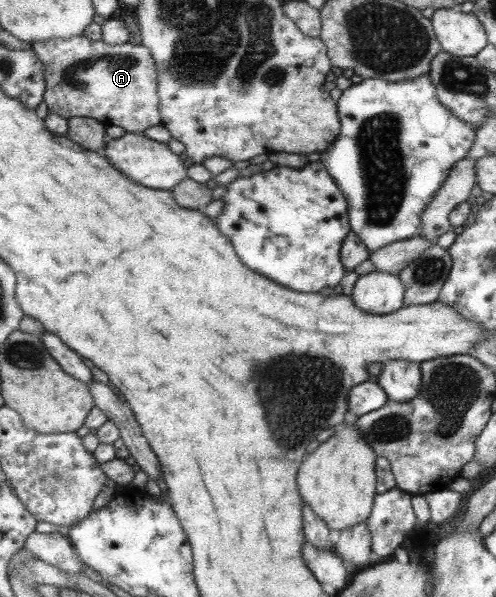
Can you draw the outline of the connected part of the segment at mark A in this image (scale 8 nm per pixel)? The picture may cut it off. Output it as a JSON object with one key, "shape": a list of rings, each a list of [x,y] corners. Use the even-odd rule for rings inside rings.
{"shape":[[[73,36],[40,40],[31,43],[29,48],[43,65],[45,88],[42,100],[49,114],[57,114],[65,120],[73,117],[91,118],[106,127],[119,126],[125,133],[141,133],[160,124],[157,94],[159,70],[146,46],[132,45],[129,42],[110,45],[101,40],[92,41],[83,36]]]}

